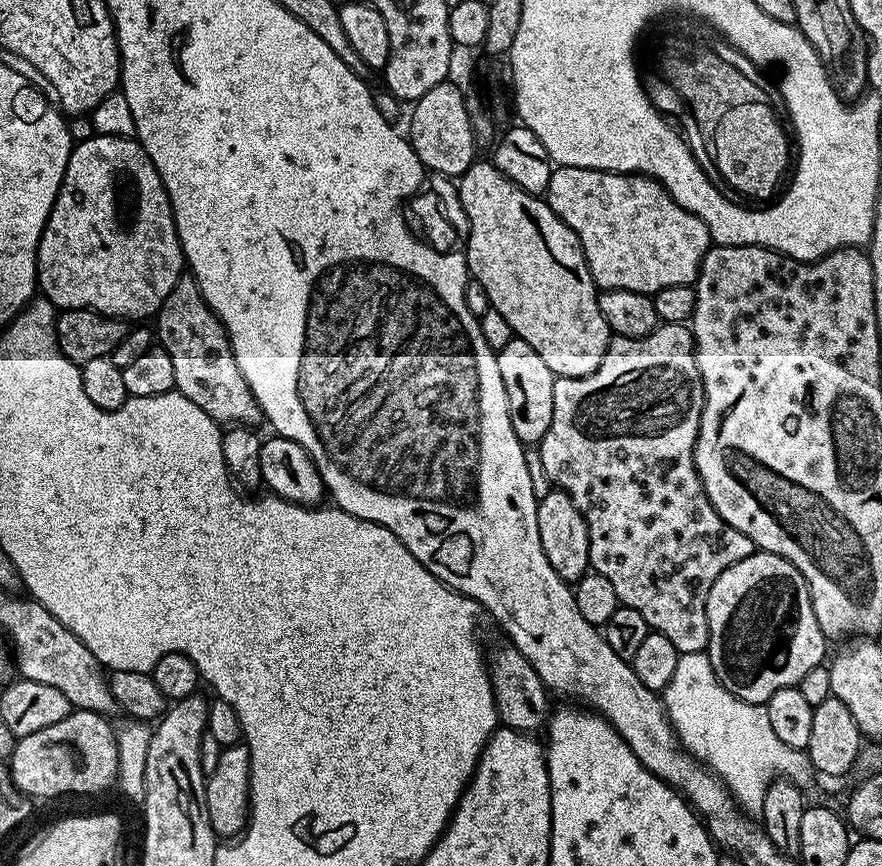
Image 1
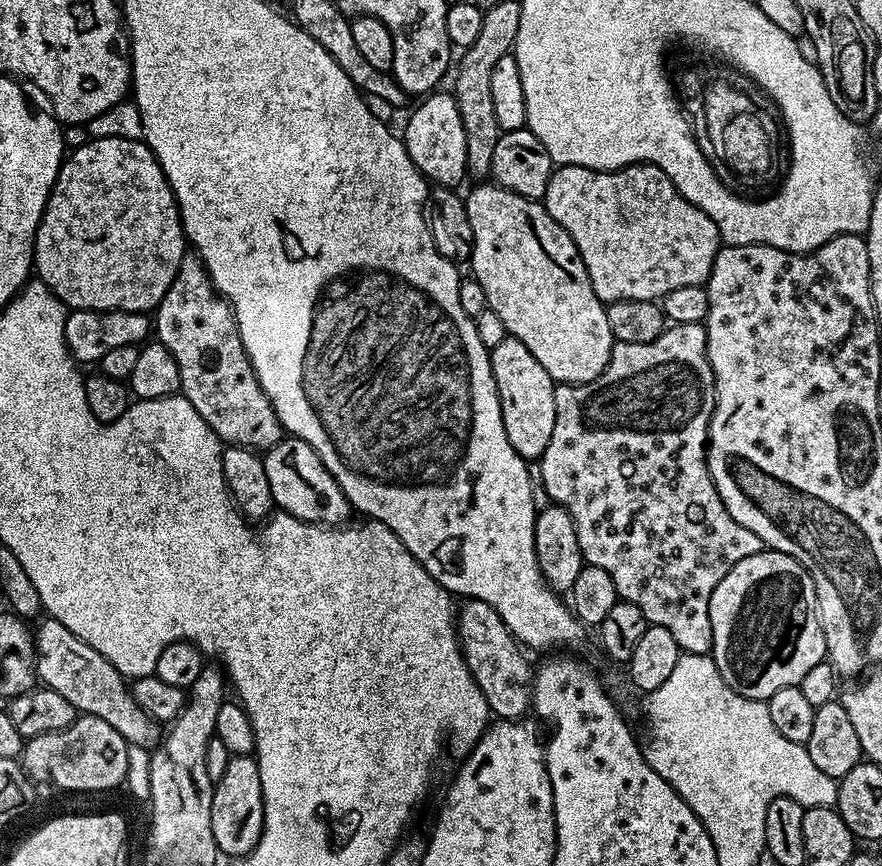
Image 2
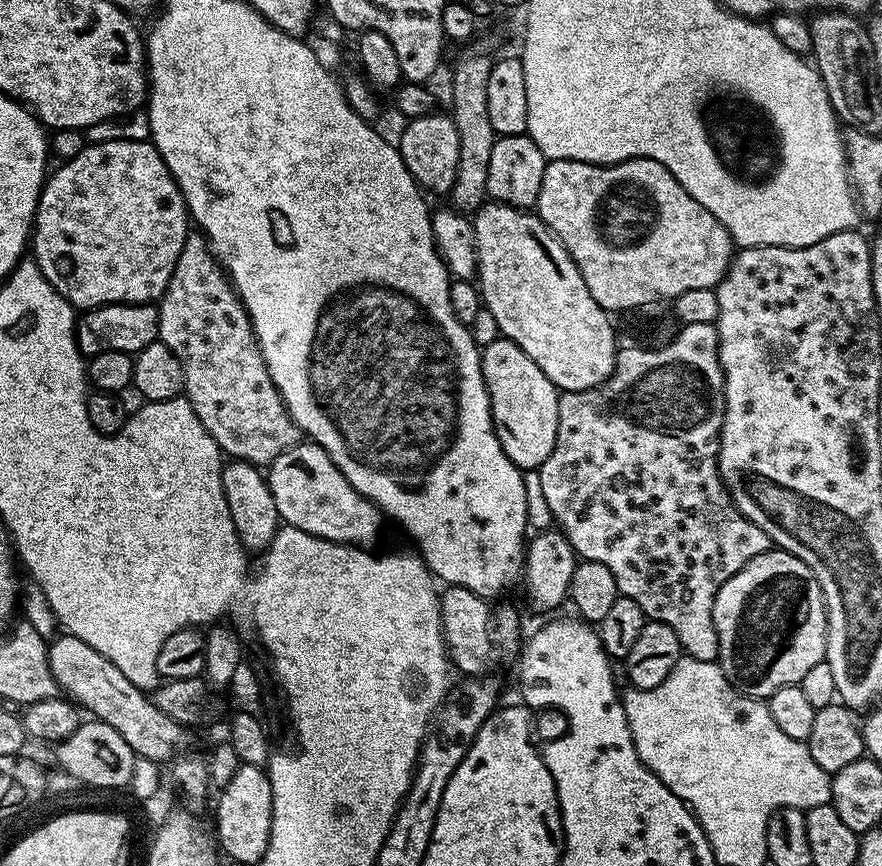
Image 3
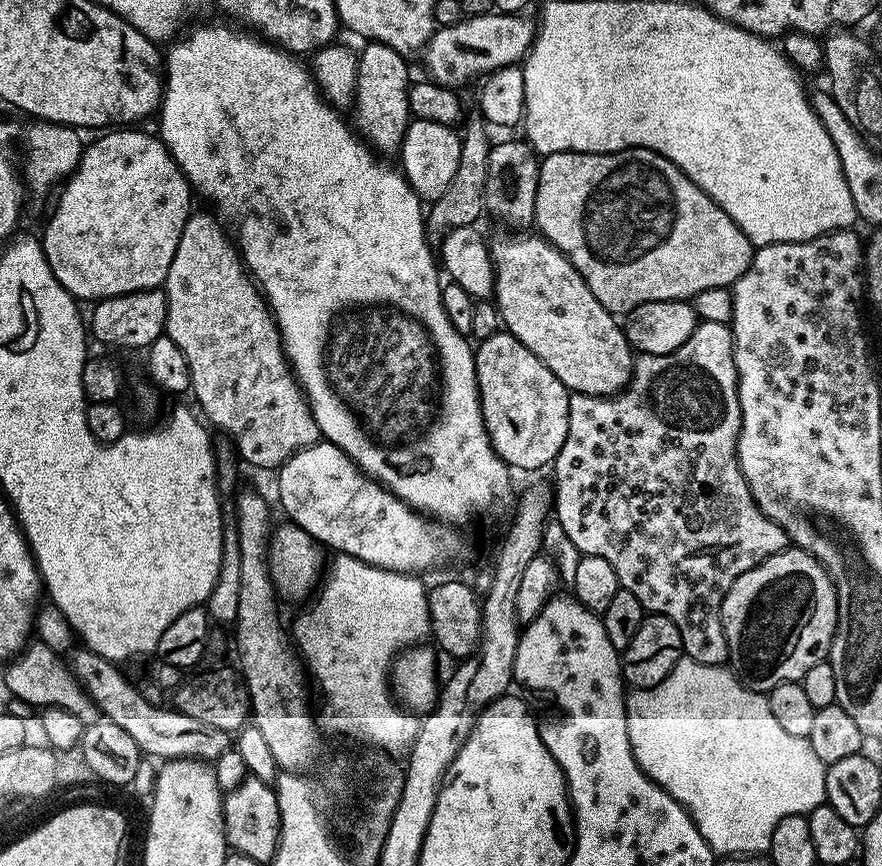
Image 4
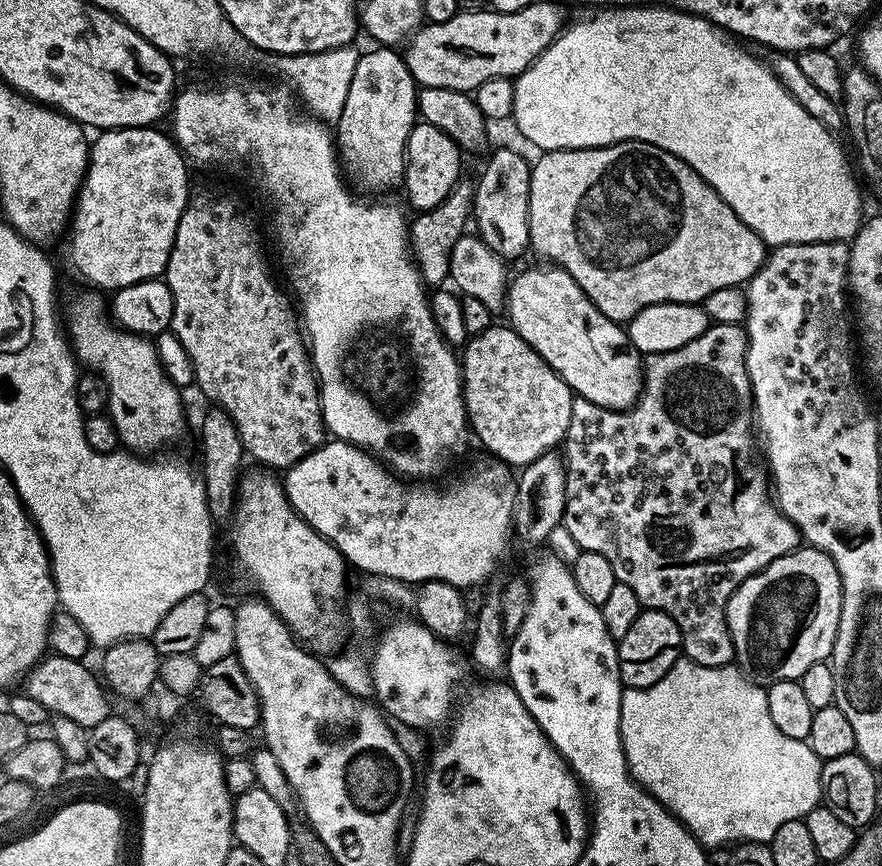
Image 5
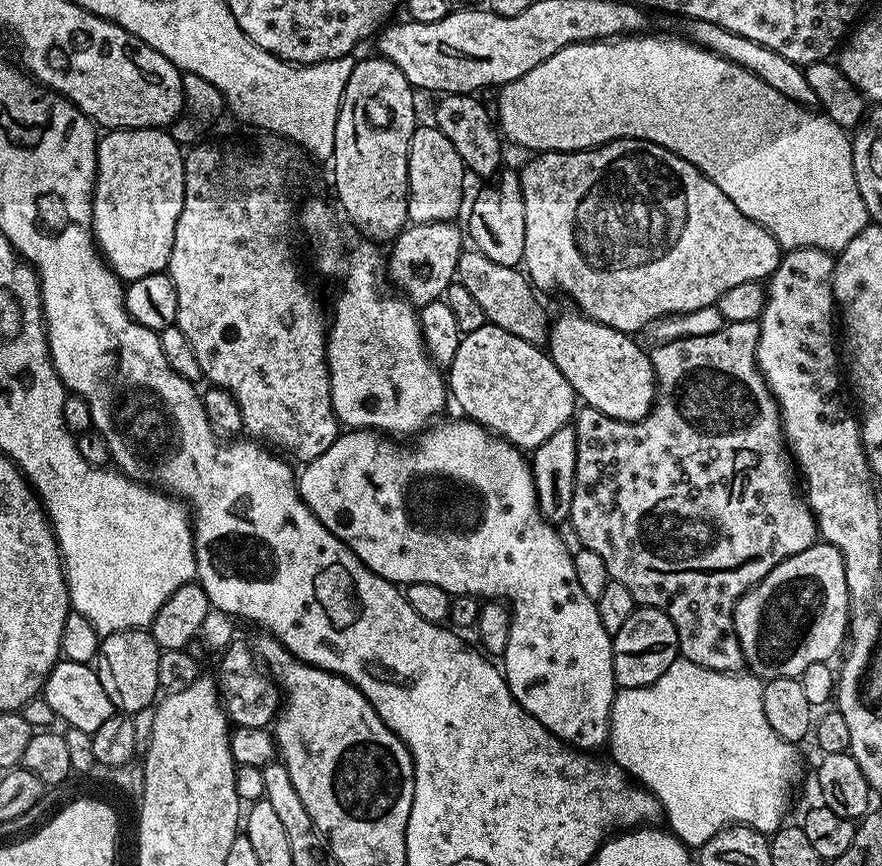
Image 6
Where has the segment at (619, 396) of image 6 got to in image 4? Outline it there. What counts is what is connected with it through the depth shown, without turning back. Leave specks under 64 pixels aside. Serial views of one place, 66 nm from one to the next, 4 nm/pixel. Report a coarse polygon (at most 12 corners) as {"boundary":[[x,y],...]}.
{"boundary":[[491,245],[503,327],[564,383],[614,396],[634,349],[554,245]]}

